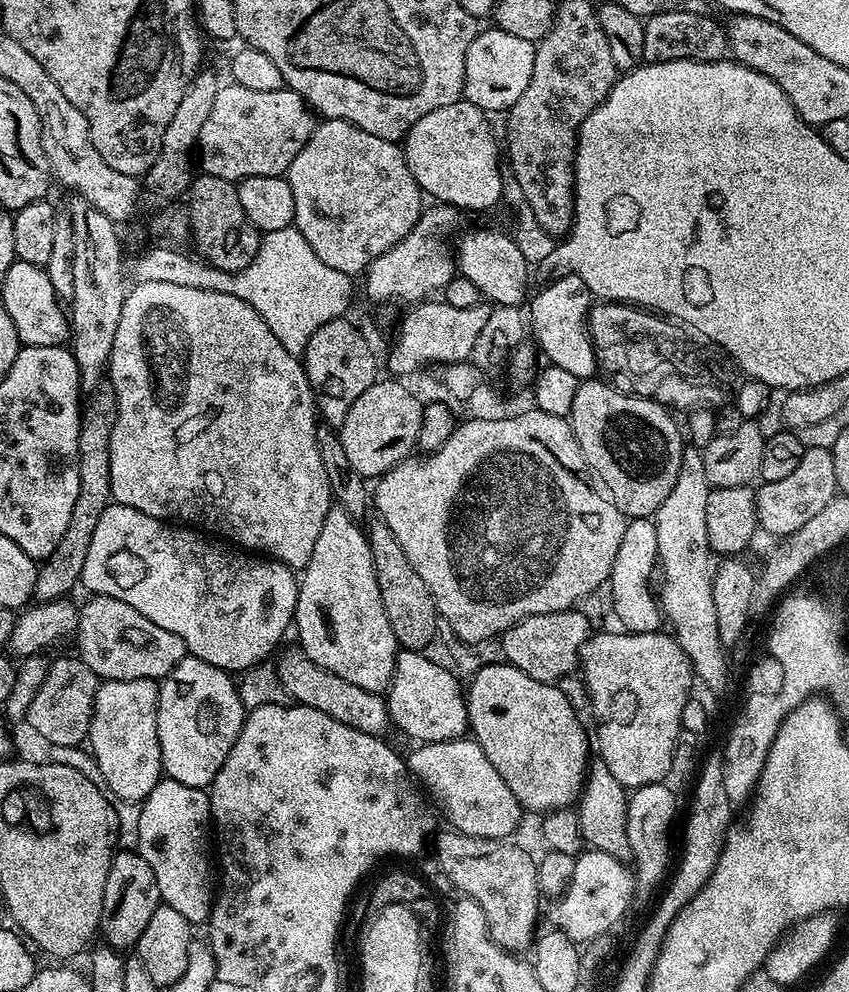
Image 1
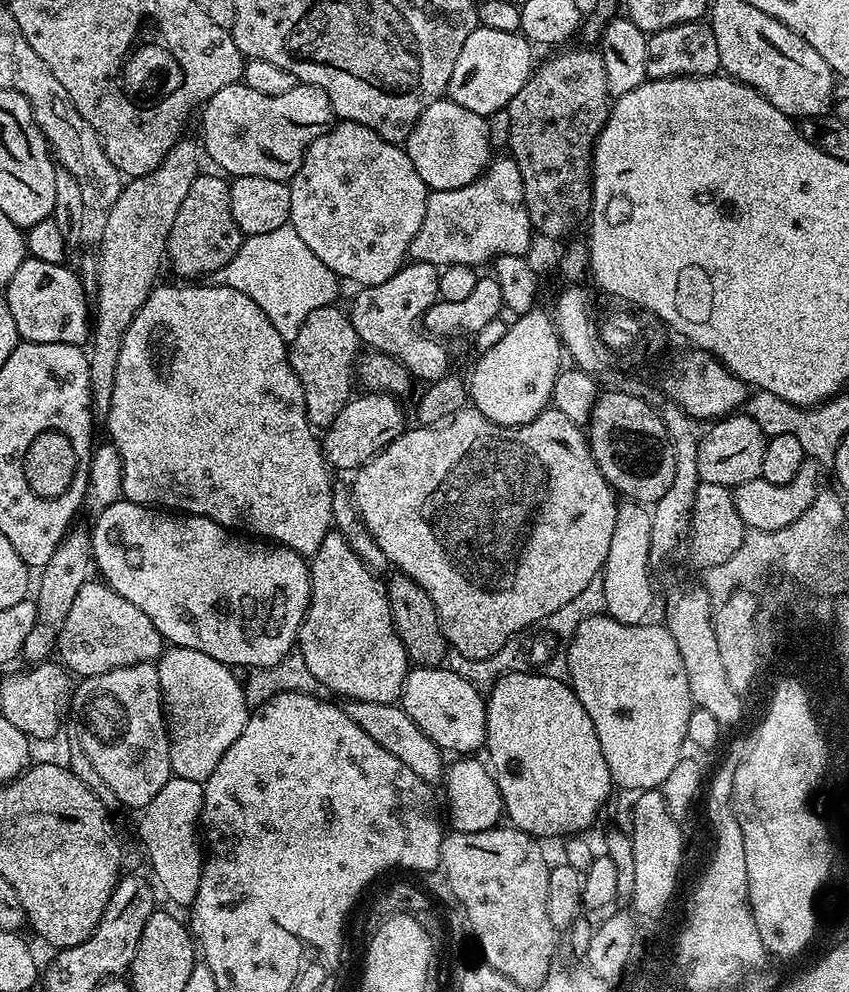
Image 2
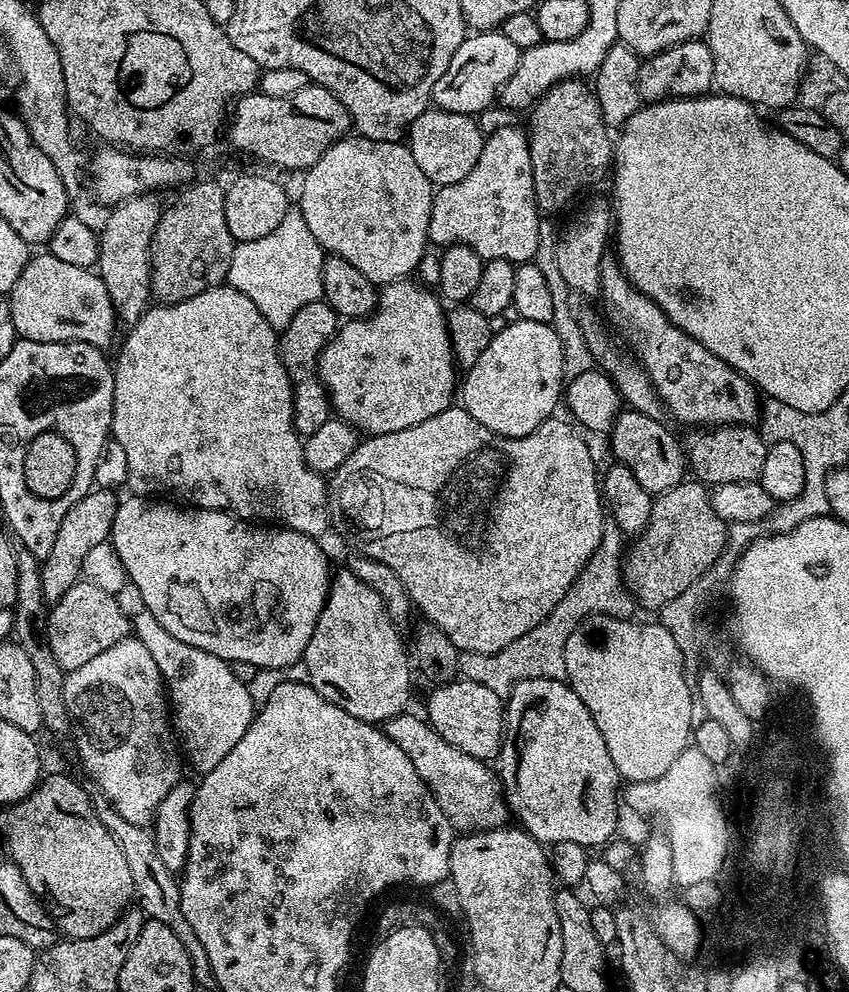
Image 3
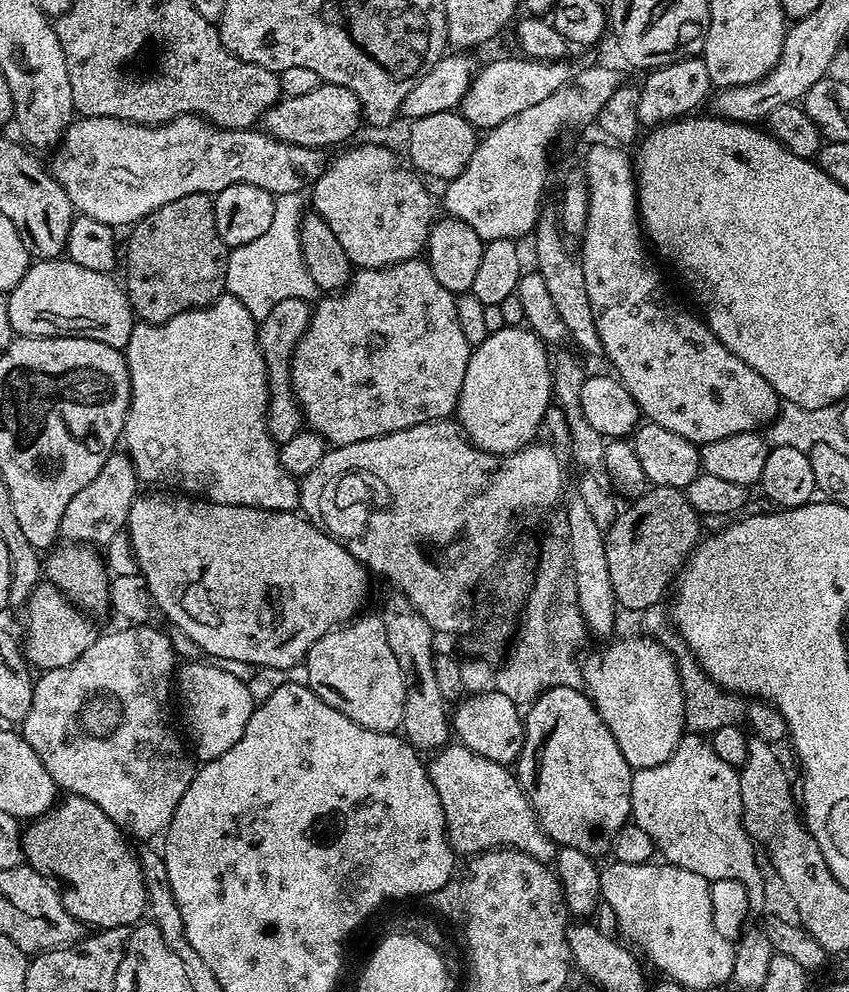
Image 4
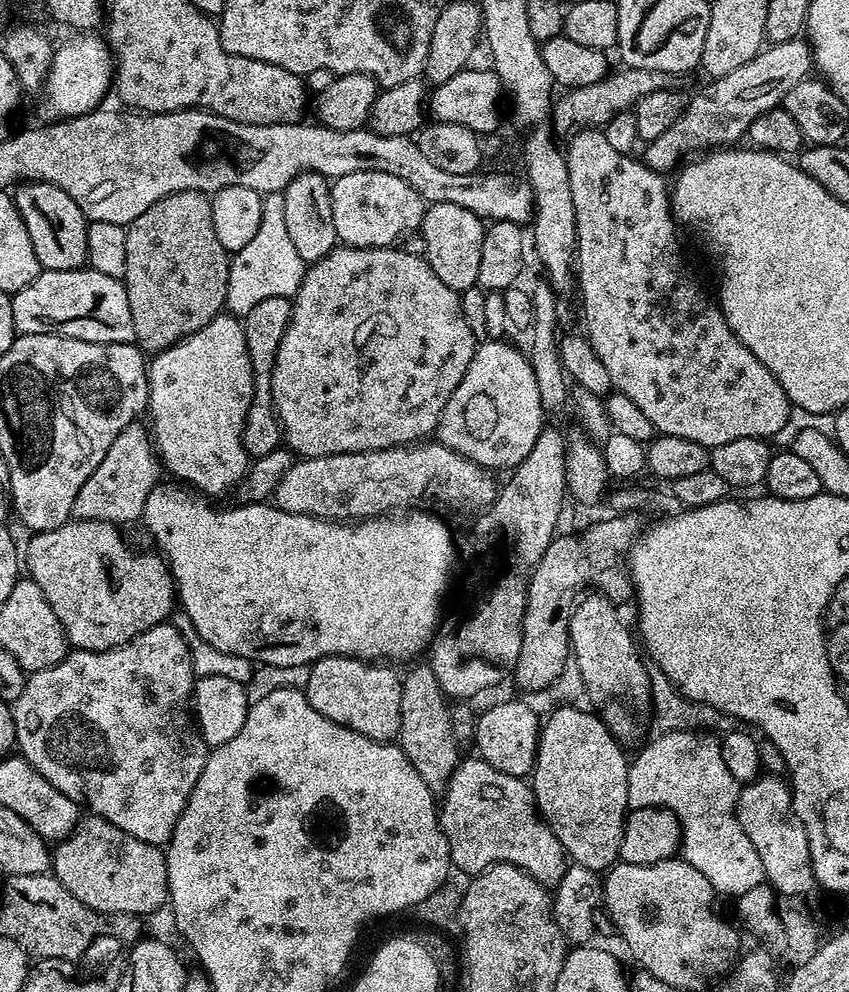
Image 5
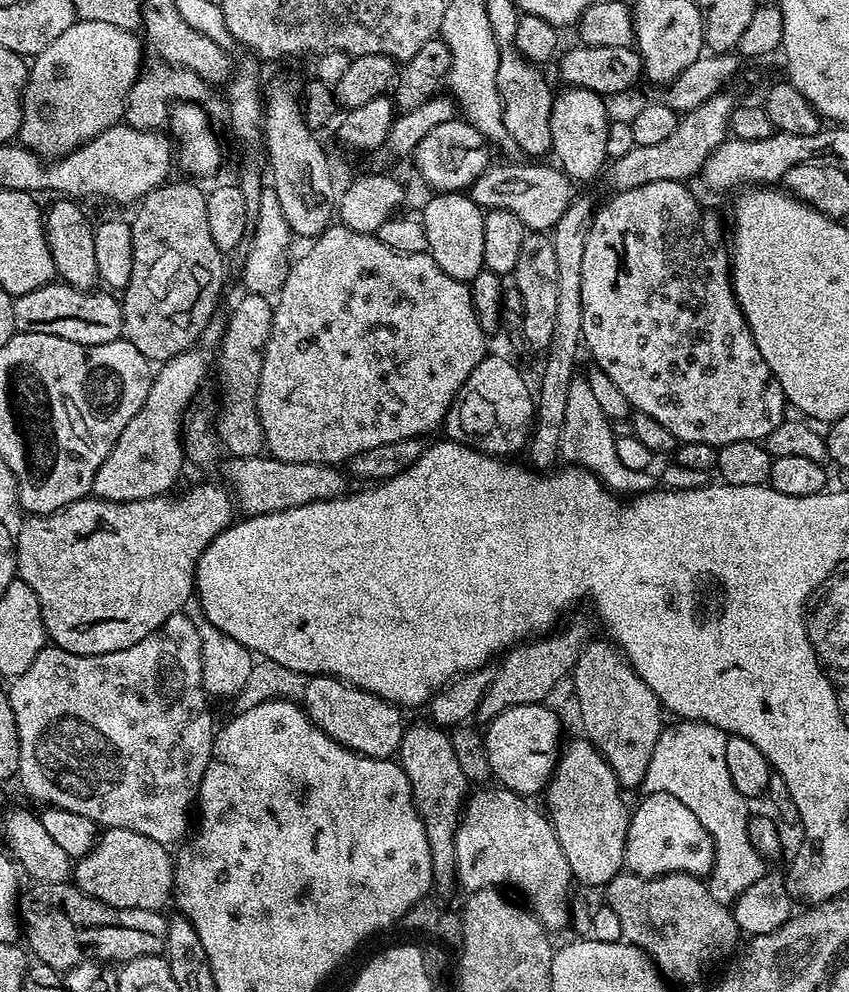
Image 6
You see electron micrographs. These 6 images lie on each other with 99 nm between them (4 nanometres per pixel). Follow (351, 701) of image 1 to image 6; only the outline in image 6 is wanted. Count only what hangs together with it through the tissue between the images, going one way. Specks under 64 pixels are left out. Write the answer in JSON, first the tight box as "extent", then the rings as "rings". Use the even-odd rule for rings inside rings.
{"extent":[455,786,574,930],"rings":[[[495,786],[496,788],[480,788],[471,793],[467,797],[466,803],[460,814],[460,824],[456,827],[456,875],[455,879],[460,880],[460,884],[465,888],[465,893],[471,894],[482,890],[483,888],[491,888],[493,886],[505,886],[509,884],[512,888],[517,888],[526,901],[527,907],[540,920],[540,923],[549,930],[555,928],[568,928],[570,924],[570,901],[568,902],[568,891],[574,888],[574,881],[572,878],[572,871],[570,870],[570,862],[566,862],[566,854],[562,854],[562,846],[558,846],[558,838],[552,829],[552,821],[548,819],[543,811],[540,812],[532,805],[525,797],[521,796],[519,792],[512,792],[509,788],[503,786]]]}

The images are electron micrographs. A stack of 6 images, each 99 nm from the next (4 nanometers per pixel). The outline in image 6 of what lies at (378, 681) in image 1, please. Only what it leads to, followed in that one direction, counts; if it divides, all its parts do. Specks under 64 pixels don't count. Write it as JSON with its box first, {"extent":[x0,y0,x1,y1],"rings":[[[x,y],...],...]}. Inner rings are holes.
{"extent":[302,676,406,760],"rings":[[[310,676],[305,682],[302,707],[314,726],[351,752],[379,760],[395,757],[399,753],[406,729],[405,713],[389,700],[355,688],[337,676]]]}

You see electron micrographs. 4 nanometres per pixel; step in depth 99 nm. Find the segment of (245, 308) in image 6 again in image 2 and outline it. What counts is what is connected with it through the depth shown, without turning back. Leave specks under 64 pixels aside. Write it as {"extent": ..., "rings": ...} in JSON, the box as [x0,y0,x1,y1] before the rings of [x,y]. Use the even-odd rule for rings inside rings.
{"extent":[288,306,362,430],"rings":[[[329,306],[314,310],[314,314],[310,314],[306,318],[306,322],[302,322],[302,330],[298,330],[298,334],[294,334],[294,338],[288,344],[288,361],[294,374],[298,374],[298,382],[302,382],[308,421],[316,430],[328,428],[330,422],[334,422],[334,418],[338,418],[342,406],[346,406],[354,396],[352,380],[354,384],[354,373],[358,368],[358,357],[361,355],[362,345],[354,326],[348,321],[347,311],[339,312],[338,309],[339,307]]]}

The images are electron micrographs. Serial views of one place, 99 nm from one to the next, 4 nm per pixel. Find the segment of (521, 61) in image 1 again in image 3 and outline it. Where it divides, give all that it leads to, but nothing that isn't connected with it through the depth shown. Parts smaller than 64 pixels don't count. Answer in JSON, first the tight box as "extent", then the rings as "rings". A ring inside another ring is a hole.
{"extent":[431,30,521,116],"rings":[[[476,30],[465,35],[462,46],[458,46],[458,50],[454,50],[454,58],[450,58],[450,66],[446,66],[442,78],[434,82],[431,103],[447,112],[467,116],[477,114],[492,103],[495,105],[500,91],[518,68],[521,51],[502,30]]]}

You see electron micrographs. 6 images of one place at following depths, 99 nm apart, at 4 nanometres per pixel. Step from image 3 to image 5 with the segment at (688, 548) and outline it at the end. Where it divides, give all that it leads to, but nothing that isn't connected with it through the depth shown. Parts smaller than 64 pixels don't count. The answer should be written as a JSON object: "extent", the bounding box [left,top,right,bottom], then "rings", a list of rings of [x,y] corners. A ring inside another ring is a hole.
{"extent":[514,514,642,693],"rings":[[[612,514],[609,517],[609,520],[600,520],[588,528],[590,535],[600,536],[600,548],[596,544],[588,545],[576,536],[560,534],[552,539],[550,546],[546,546],[546,554],[542,554],[538,566],[532,569],[528,578],[522,650],[518,653],[514,673],[514,681],[521,693],[537,692],[550,686],[570,662],[568,627],[572,621],[572,609],[581,595],[580,588],[593,584],[596,587],[593,589],[609,598],[619,598],[624,602],[633,599],[632,581],[621,564],[622,554],[627,553],[642,531],[641,517],[636,514]]]}

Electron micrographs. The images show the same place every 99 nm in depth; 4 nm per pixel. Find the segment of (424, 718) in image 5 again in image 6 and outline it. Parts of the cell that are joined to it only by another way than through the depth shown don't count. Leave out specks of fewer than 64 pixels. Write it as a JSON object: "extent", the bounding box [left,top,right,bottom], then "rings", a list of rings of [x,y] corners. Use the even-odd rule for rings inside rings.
{"extent":[398,722,469,883],"rings":[[[423,722],[407,727],[403,740],[400,743],[398,763],[403,767],[403,772],[408,775],[408,781],[412,787],[412,797],[416,800],[416,809],[422,818],[422,826],[426,830],[426,842],[430,842],[430,862],[432,863],[432,875],[435,883],[453,883],[456,875],[456,827],[460,824],[460,814],[469,795],[468,776],[460,765],[460,756],[452,745],[449,733],[445,729],[436,727],[431,722]]]}

